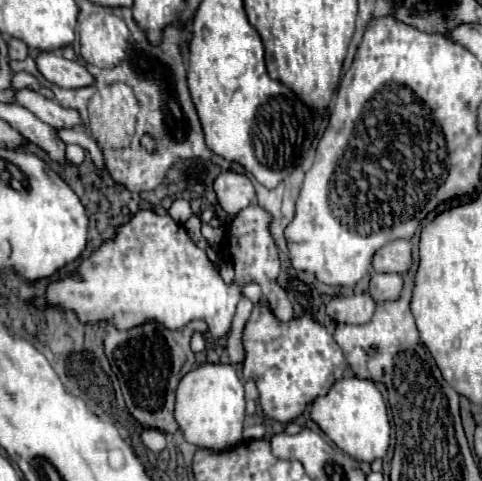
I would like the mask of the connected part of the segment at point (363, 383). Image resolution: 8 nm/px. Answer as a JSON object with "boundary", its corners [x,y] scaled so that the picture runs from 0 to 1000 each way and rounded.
{"boundary":[[[714,784],[714,788],[697,792],[689,800],[689,809],[672,825],[660,825],[647,838],[643,867],[710,938],[718,938],[739,958],[772,963],[776,954],[793,954],[801,946],[801,938],[805,938],[805,925],[809,925],[809,875],[805,875],[805,859],[801,859],[801,838],[797,838],[793,817],[780,809],[780,800],[772,792],[743,788],[743,784]]]}

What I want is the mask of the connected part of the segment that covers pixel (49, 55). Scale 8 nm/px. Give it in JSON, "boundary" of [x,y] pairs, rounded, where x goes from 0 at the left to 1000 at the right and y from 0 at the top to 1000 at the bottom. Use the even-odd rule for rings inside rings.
{"boundary":[[[124,102],[83,108],[75,123],[79,148],[104,168],[133,185],[162,185],[195,177],[195,160],[162,127],[133,123]]]}

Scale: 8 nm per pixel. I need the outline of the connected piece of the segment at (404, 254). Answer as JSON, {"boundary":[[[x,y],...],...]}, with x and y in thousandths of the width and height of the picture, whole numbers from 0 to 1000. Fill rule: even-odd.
{"boundary":[[[822,497],[797,509],[776,530],[780,568],[842,568],[855,555],[855,505],[842,497]]]}

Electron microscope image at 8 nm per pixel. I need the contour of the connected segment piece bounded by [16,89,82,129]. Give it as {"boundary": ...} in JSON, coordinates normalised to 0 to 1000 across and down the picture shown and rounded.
{"boundary":[[[37,185],[33,189],[33,214],[46,218],[46,222],[54,222],[58,231],[66,231],[79,247],[87,247],[91,256],[108,260],[112,268],[170,260],[162,231],[137,227],[137,222],[120,218],[116,210],[104,210],[104,206],[87,202],[79,189]]]}

